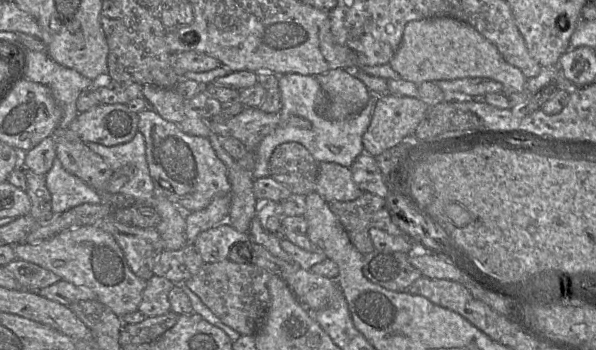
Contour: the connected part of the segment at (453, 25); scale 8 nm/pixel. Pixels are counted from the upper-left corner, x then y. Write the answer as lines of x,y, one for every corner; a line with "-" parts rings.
447,16
407,23
401,43
389,64
400,79
414,83
484,77
502,83
507,90
501,92
523,92
527,83
521,70
507,63
496,46
474,27

